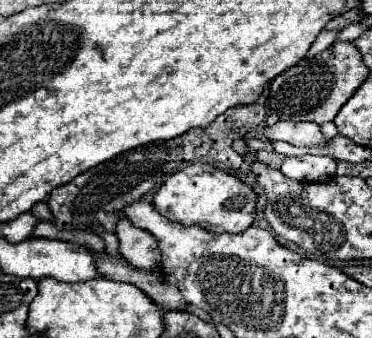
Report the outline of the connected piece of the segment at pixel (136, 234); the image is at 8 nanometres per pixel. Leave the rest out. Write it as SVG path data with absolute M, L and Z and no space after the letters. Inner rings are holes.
M122 218L116 226L120 254L138 270L156 270L160 266L160 248L156 238Z

